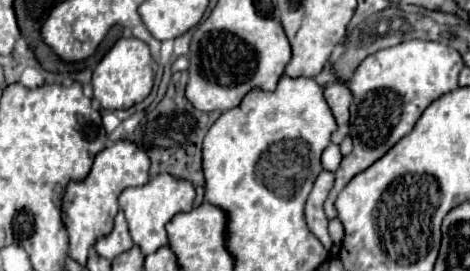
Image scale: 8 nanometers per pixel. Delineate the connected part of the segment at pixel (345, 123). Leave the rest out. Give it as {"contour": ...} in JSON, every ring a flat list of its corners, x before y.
{"contour":[[337,82,337,84,325,86,325,100,327,100,327,104,337,120,337,126,339,126,337,132,331,136,331,140,335,144,341,144,341,140,349,132,349,106,351,106,353,94,345,82]]}

